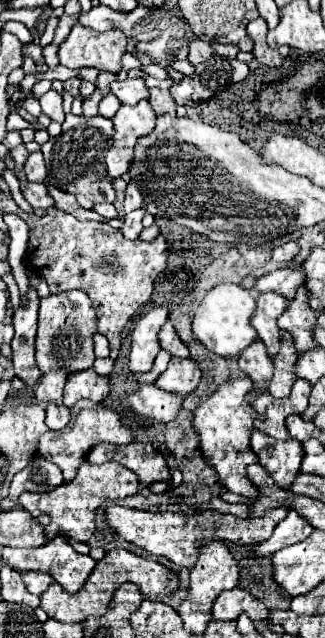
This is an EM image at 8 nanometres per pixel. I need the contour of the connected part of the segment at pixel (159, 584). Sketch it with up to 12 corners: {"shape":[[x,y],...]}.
{"shape":[[110,550],[84,590],[52,584],[42,610],[60,622],[102,616],[124,582],[170,596],[178,576],[128,550]]}

